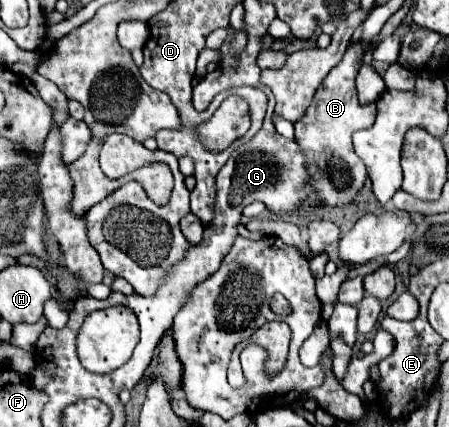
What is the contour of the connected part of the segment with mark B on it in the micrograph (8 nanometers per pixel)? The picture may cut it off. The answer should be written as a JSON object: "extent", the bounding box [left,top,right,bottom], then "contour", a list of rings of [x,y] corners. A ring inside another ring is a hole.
{"extent":[295,39,377,205],"contour":[[[375,39],[351,41],[341,63],[331,69],[331,73],[321,83],[321,89],[317,89],[313,97],[313,105],[309,105],[305,117],[301,117],[301,121],[295,121],[295,141],[301,145],[303,153],[307,155],[309,175],[311,175],[315,195],[319,201],[327,205],[341,205],[353,201],[353,197],[363,187],[367,177],[365,163],[357,157],[351,143],[351,135],[357,129],[365,129],[373,125],[377,113],[375,103],[367,103],[367,105],[359,103],[357,89],[355,89],[355,75],[359,71],[361,59],[365,51],[371,49],[373,43]]]}

